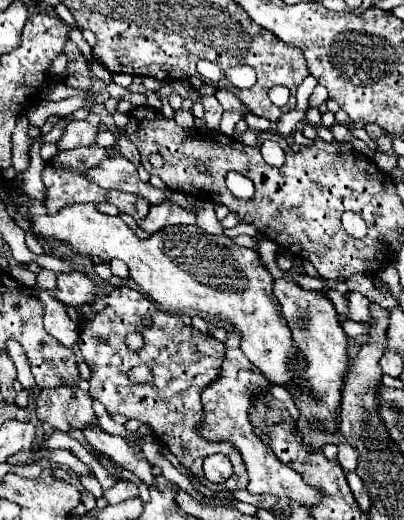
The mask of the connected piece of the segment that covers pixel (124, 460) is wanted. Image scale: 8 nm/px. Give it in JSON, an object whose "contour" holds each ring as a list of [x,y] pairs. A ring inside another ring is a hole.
{"contour":[[[90,428],[90,432],[84,432],[84,436],[98,452],[106,454],[116,464],[136,474],[146,486],[154,486],[154,476],[150,470],[152,466],[142,454],[140,446],[130,446],[122,436],[112,436],[100,428]]]}

